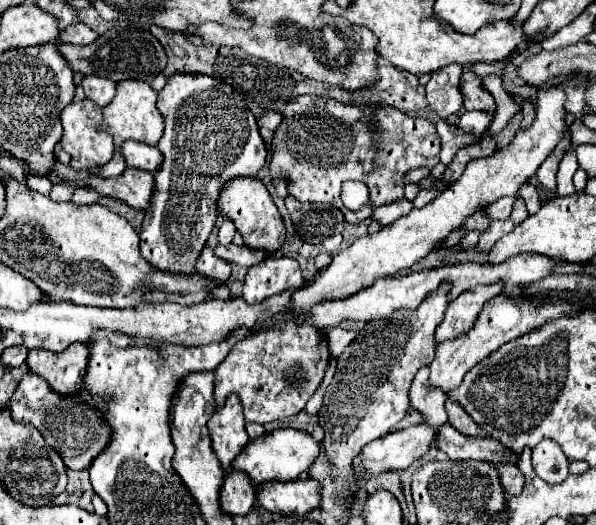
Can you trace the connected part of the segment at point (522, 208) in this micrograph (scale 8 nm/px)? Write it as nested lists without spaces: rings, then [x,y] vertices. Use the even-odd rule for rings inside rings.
[[[518,196],[516,202],[514,202],[514,208],[512,208],[512,216],[510,220],[518,226],[520,222],[524,222],[524,218],[528,218],[528,210],[526,210],[526,204],[524,204],[524,198]]]

